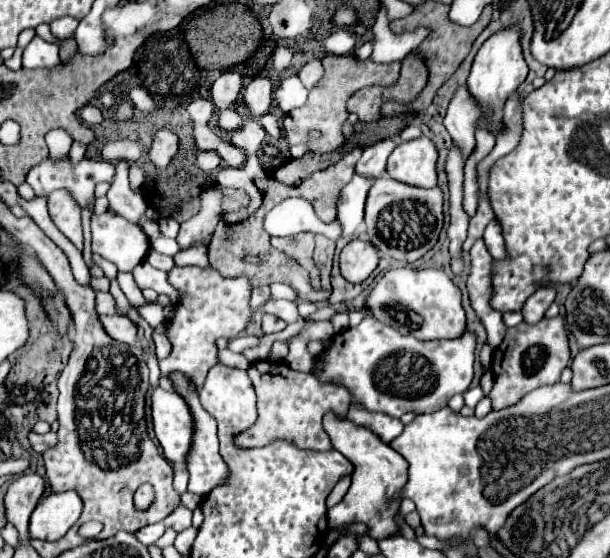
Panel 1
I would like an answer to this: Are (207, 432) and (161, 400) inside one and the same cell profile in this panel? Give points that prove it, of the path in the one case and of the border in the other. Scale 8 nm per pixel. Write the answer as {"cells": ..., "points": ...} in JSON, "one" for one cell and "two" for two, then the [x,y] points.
{"cells":"two","points":[[173,390],[186,401],[193,418],[192,443],[183,465]]}

